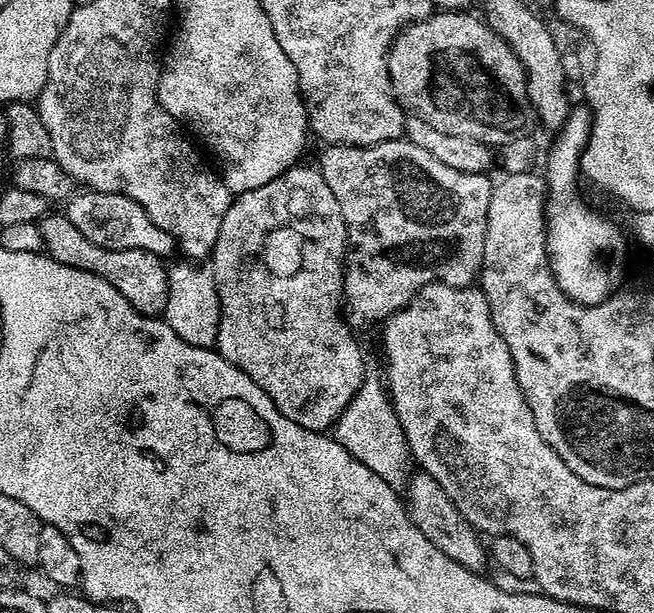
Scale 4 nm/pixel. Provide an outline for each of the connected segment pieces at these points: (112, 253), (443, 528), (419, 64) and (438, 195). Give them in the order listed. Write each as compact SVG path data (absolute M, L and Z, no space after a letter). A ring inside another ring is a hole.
M49 214L39 221L39 225L44 235L43 251L50 259L86 270L110 282L110 286L114 286L114 290L118 290L118 294L122 294L122 298L126 298L126 302L130 302L134 310L143 316L160 316L163 313L168 293L168 268L161 257L142 250L106 250L80 233L67 214Z
M416 470L409 475L406 481L406 507L414 526L418 526L418 530L422 530L422 534L426 534L426 538L430 538L430 542L442 550L442 554L454 558L454 562L472 572L485 571L484 563L489 563L490 556L485 541L484 544L480 541L481 533L457 510L446 490L442 490L440 483L429 472Z
M436 10L424 20L415 20L413 24L401 28L400 33L392 40L392 47L388 49L388 76L392 80L392 91L395 92L396 99L402 102L405 109L430 122L430 126L435 126L437 130L442 130L446 134L462 134L462 138L474 138L483 144L503 146L519 136L531 133L531 128L537 127L538 124L536 111L532 108L532 102L527 94L527 73L511 46L479 15L471 16L470 13L468 10Z
M406 138L378 142L374 146L330 144L323 149L318 167L326 186L338 198L348 231L342 315L349 328L379 325L402 310L428 284L469 287L484 264L486 210L490 210L493 181L485 173L468 174L438 162Z

